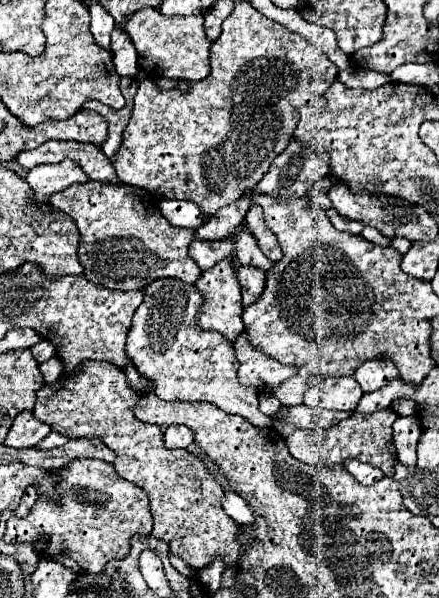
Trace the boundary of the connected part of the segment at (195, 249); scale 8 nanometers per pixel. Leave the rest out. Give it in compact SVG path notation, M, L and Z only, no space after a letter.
M195 238L191 242L191 250L189 252L191 252L191 258L199 264L199 268L203 272L213 268L221 260L235 262L233 240L227 240L227 242L199 242L199 238Z

